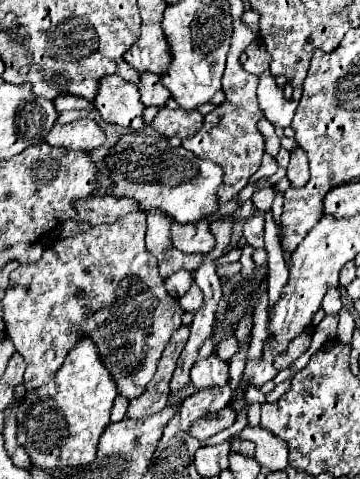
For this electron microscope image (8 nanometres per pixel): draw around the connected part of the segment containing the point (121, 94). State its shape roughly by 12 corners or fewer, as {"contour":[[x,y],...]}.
{"contour":[[101,78],[93,104],[105,122],[145,128],[133,82]]}

